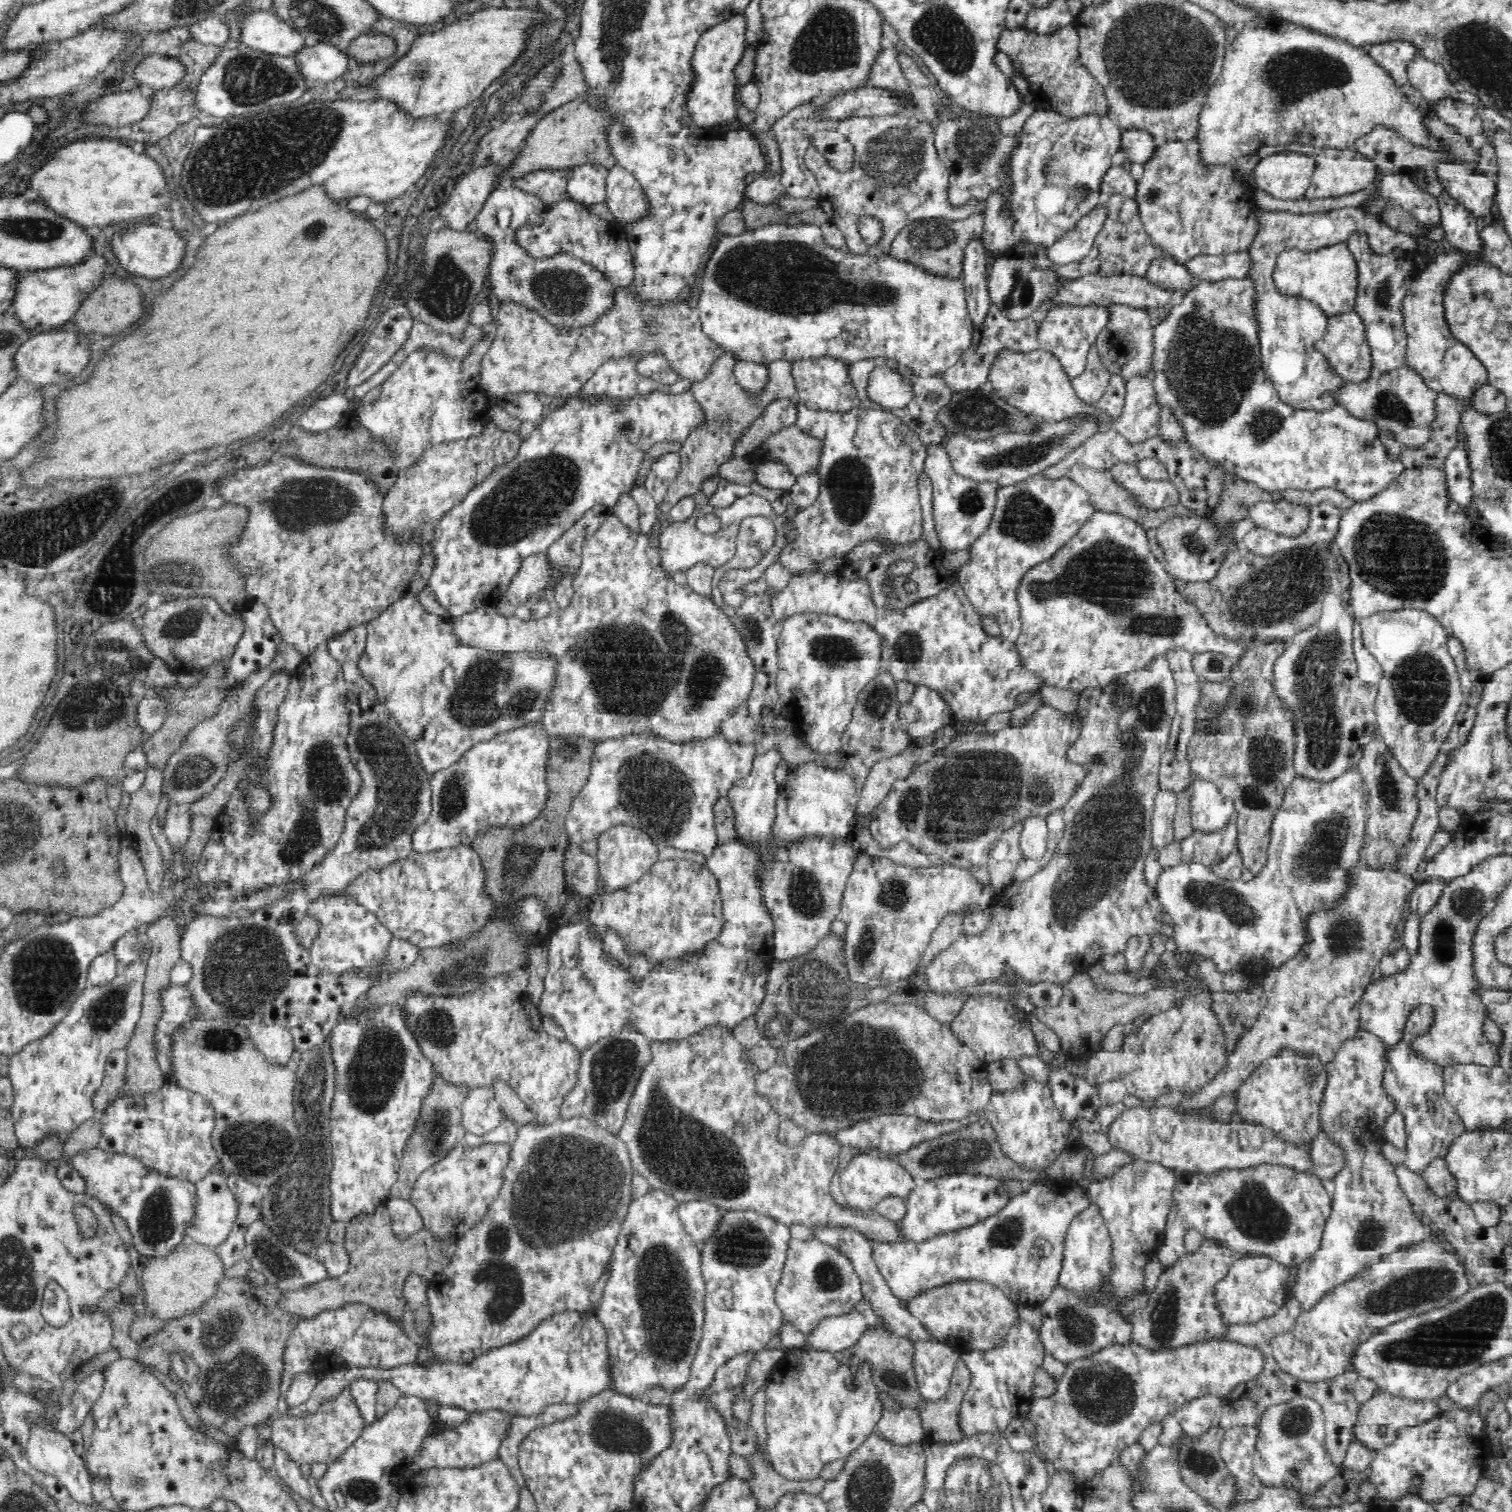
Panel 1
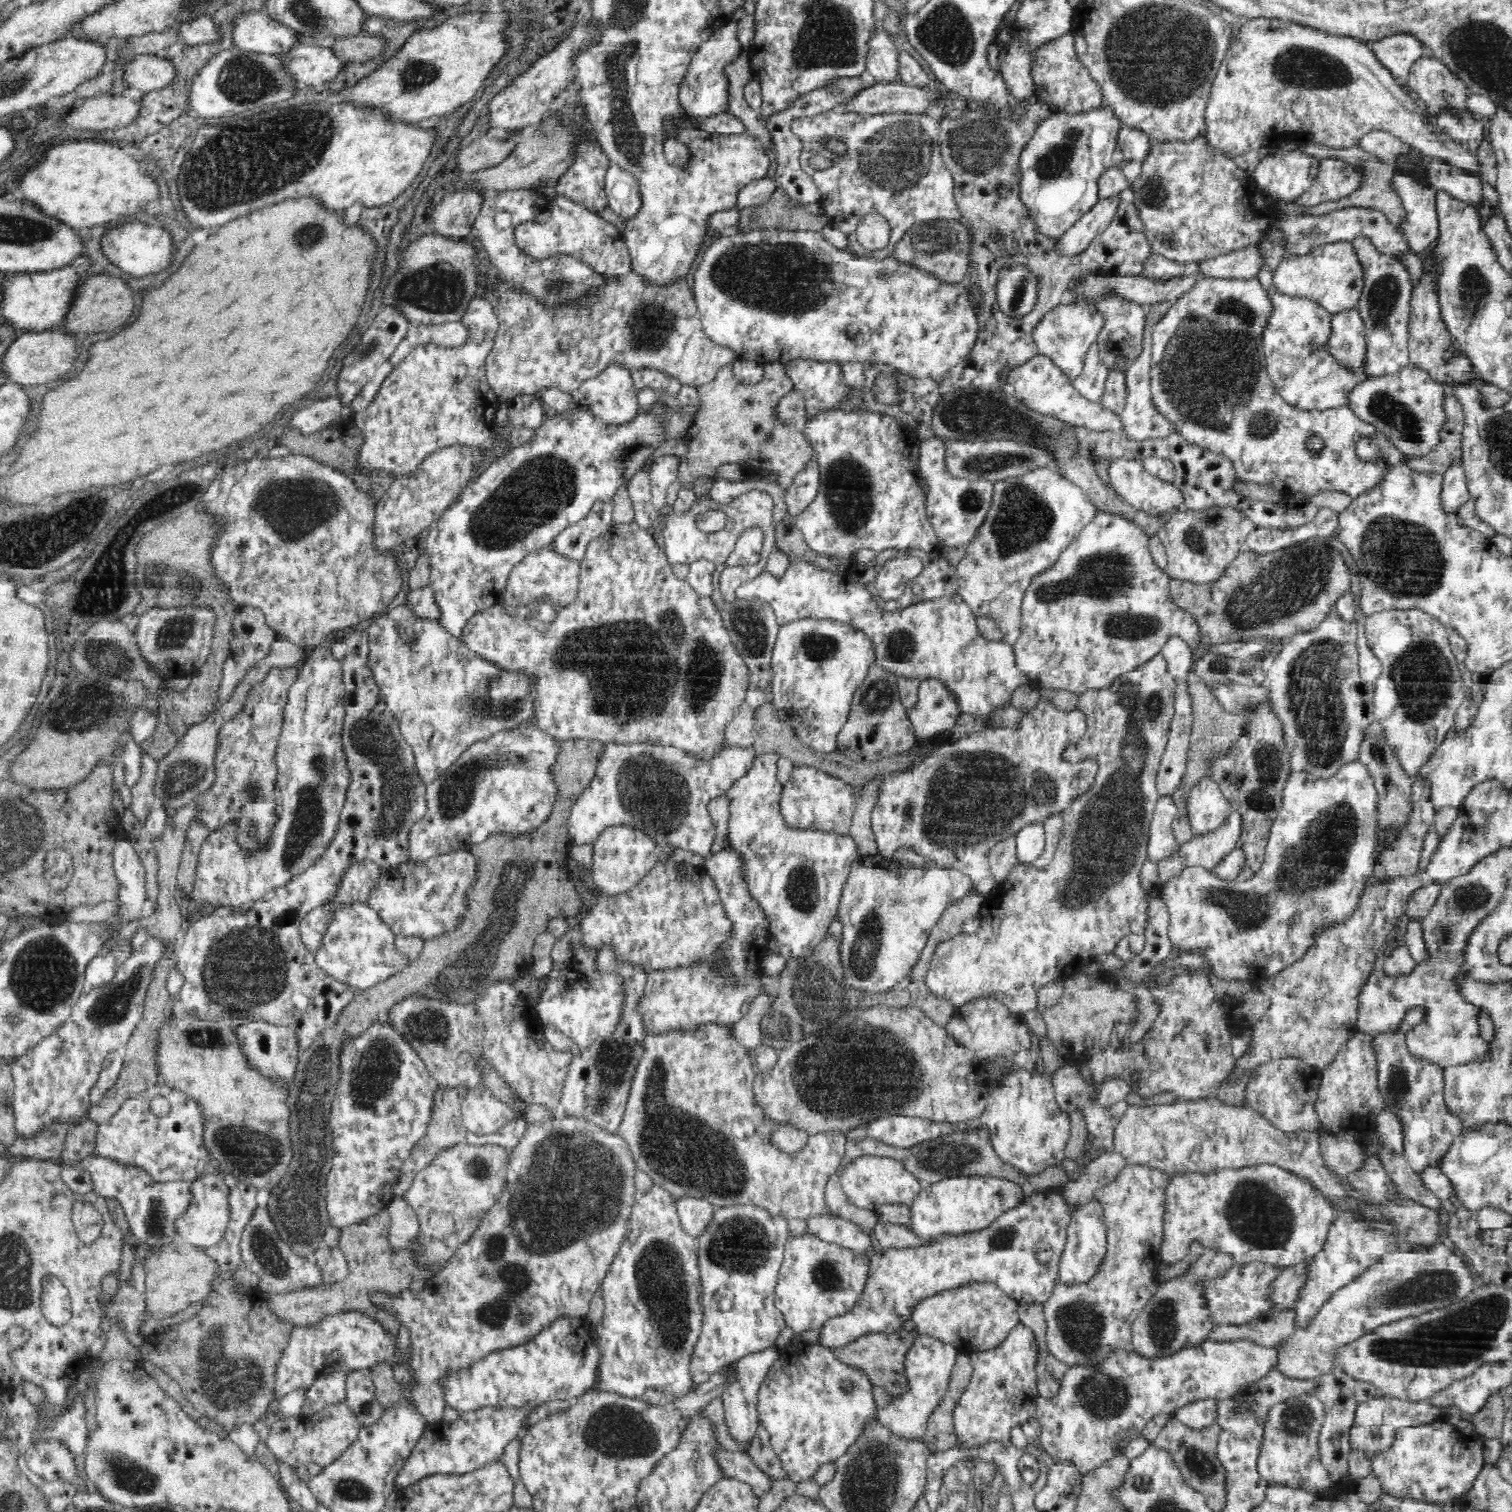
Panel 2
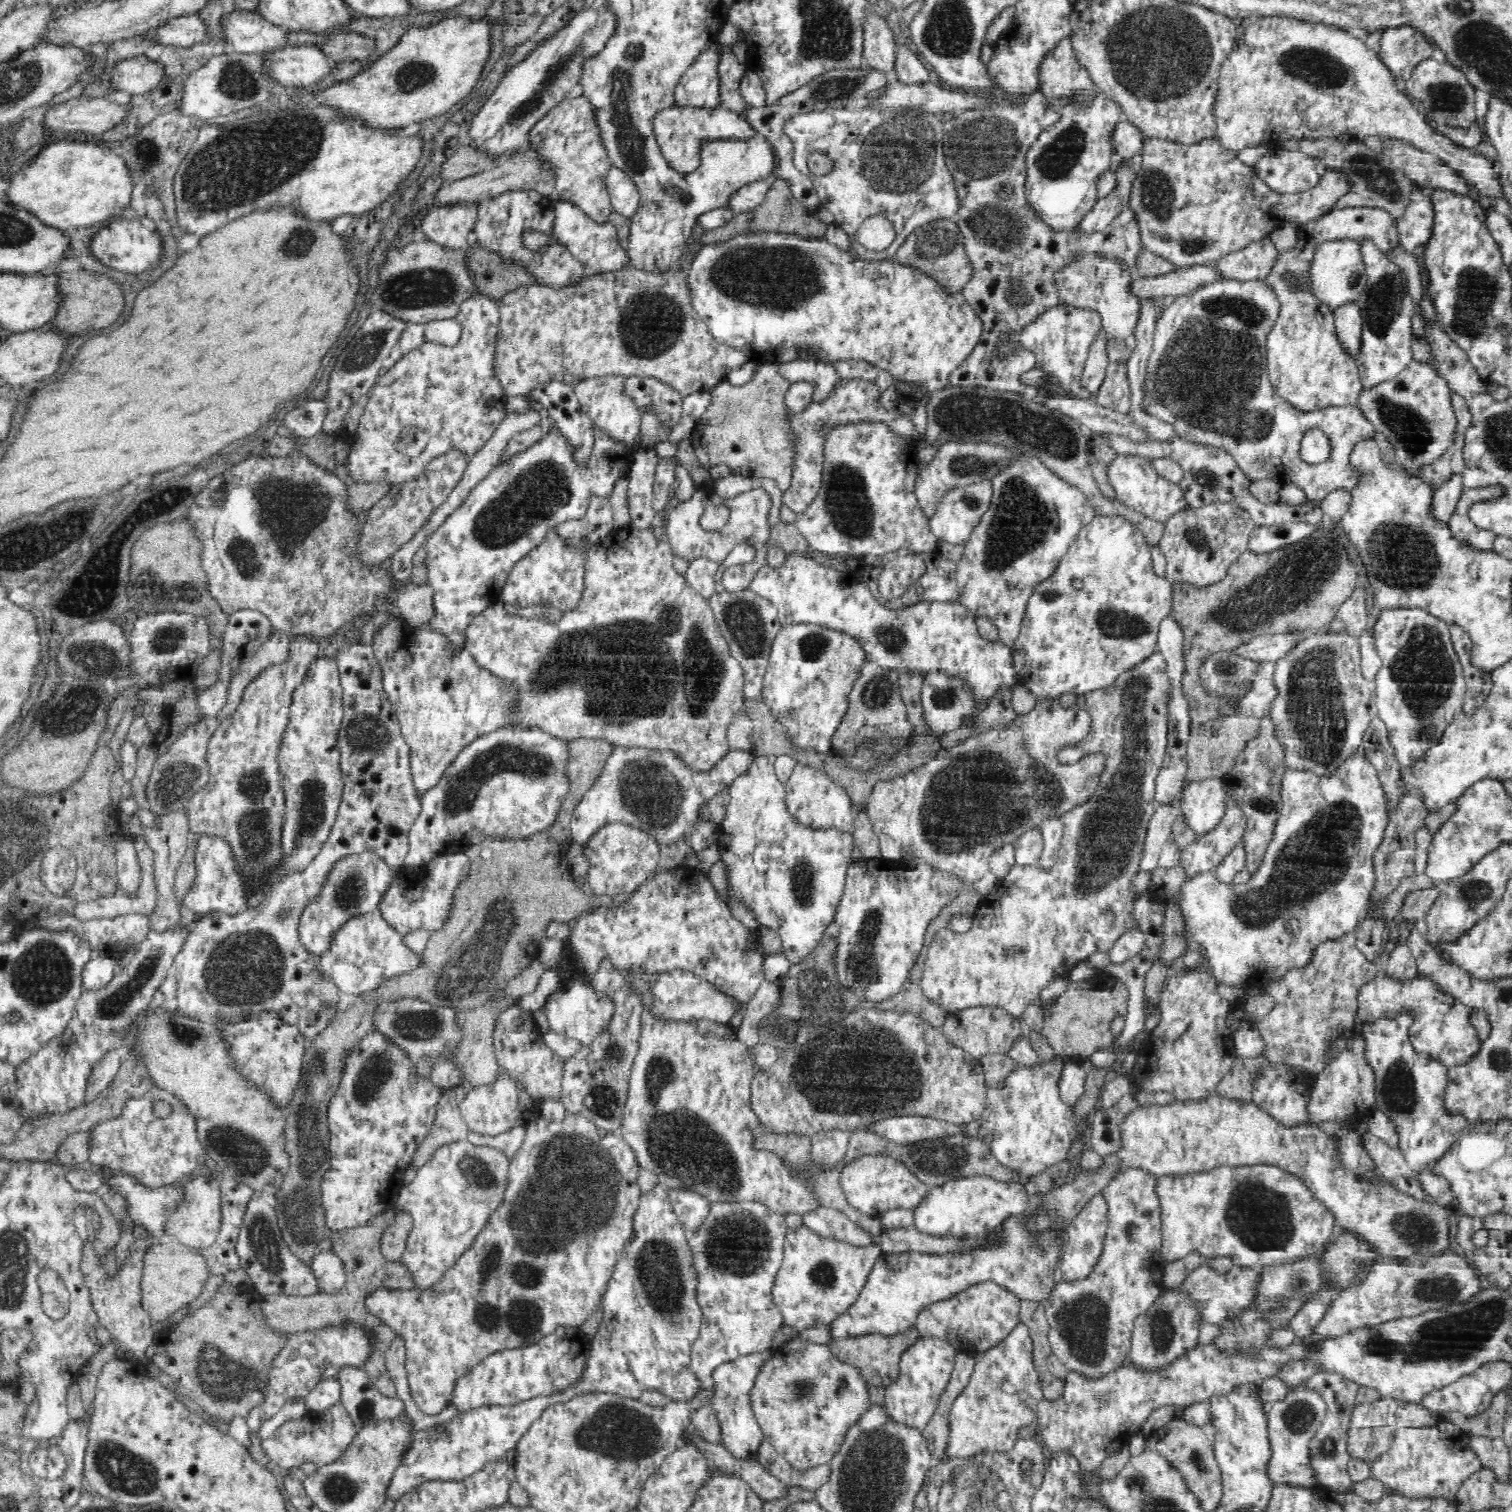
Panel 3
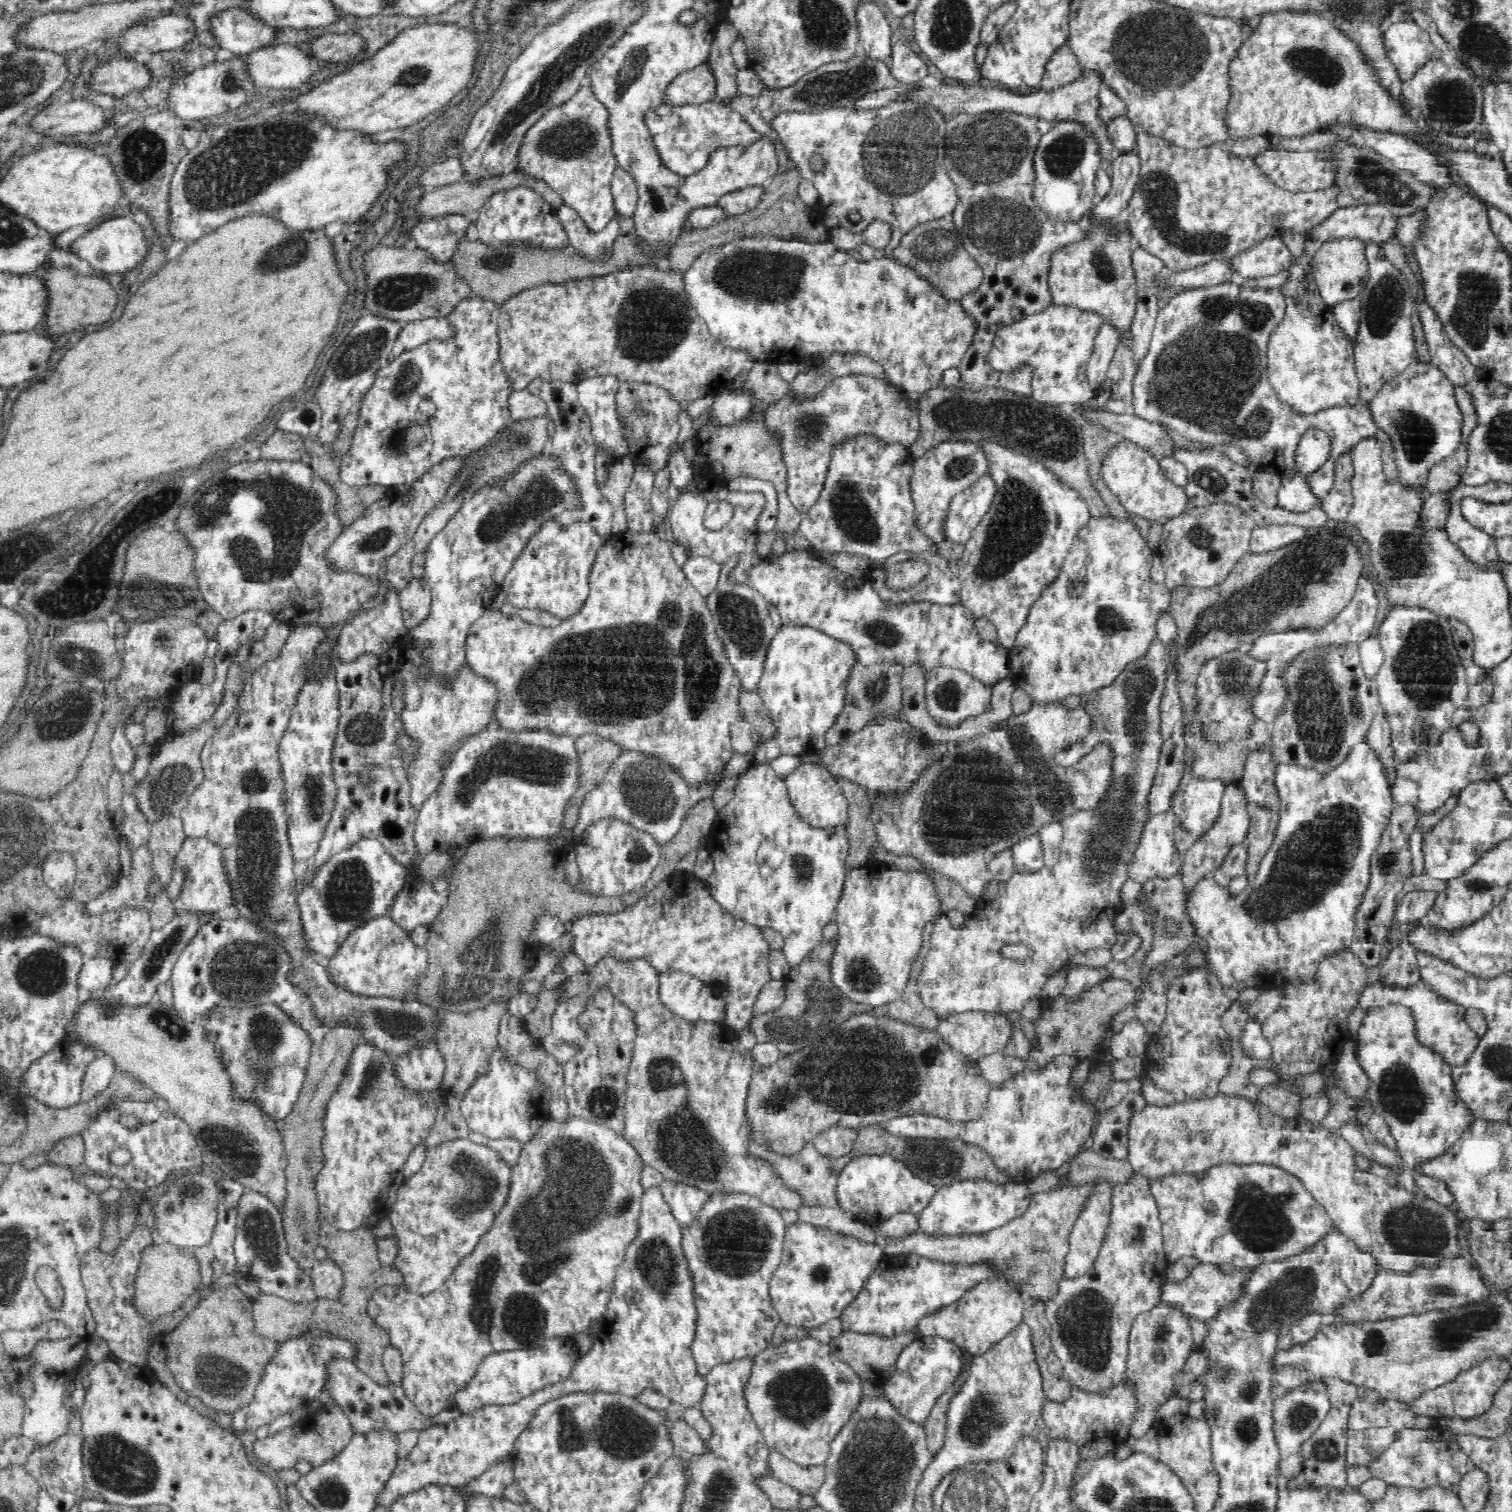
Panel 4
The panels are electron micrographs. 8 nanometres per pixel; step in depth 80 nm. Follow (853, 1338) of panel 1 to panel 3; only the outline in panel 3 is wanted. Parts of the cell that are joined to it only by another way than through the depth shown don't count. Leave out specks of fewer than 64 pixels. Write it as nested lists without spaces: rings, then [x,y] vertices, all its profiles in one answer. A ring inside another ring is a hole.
[[[1023,1215],[1006,1218],[1004,1224],[997,1229],[996,1235],[1002,1237],[998,1248],[978,1248],[976,1252],[946,1256],[914,1251],[898,1254],[882,1252],[858,1298],[831,1323],[831,1338],[875,1333],[888,1336],[911,1331],[924,1308],[940,1300],[950,1300],[971,1285],[984,1281],[992,1281],[1010,1289],[1020,1300],[1042,1301],[1048,1298],[1059,1278],[1058,1244],[1064,1244],[1065,1240],[1062,1236],[1057,1236],[1057,1232],[1044,1232],[1046,1238],[1027,1236],[1027,1231],[1021,1226],[1022,1217]],[[1054,1233],[1056,1236],[1053,1236]],[[1044,1245],[1046,1248],[1043,1248]],[[1036,1250],[1039,1250],[1039,1254]]]

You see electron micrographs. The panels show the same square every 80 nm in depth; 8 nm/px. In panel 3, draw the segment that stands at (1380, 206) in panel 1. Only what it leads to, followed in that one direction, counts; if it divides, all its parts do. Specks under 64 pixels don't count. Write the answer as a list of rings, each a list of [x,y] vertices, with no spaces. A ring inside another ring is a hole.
[[[1418,188],[1412,196],[1411,206],[1408,206],[1404,215],[1396,219],[1400,246],[1410,254],[1413,254],[1417,247],[1422,248],[1432,234],[1434,208],[1430,191]]]

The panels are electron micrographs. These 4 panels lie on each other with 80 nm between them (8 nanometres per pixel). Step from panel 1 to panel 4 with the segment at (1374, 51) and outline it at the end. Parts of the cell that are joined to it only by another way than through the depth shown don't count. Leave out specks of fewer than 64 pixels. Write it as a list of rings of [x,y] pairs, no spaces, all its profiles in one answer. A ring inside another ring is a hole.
[[[1414,19],[1391,24],[1384,32],[1384,44],[1403,81],[1410,80],[1430,61],[1442,58],[1442,51],[1430,39],[1428,30],[1422,30]]]

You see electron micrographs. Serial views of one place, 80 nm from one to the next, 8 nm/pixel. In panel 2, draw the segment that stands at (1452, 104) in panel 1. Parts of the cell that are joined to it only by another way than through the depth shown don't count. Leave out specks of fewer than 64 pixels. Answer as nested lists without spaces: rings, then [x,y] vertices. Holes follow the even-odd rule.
[[[1446,110],[1438,114],[1436,124],[1440,132],[1446,133],[1457,142],[1463,142],[1468,146],[1468,150],[1477,156],[1484,132],[1484,123],[1475,118],[1473,113],[1468,112],[1468,114],[1462,114],[1462,118],[1458,118],[1456,114]]]

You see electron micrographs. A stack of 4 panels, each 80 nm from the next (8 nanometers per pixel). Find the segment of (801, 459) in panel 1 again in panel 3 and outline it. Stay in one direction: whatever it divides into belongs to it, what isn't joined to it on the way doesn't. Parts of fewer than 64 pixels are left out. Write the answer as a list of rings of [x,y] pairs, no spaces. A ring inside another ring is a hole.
[[[764,361],[757,363],[751,379],[742,386],[724,380],[710,390],[712,402],[696,424],[688,443],[702,468],[726,465],[731,475],[772,479],[784,492],[790,488],[791,462],[794,448],[784,404],[788,382],[779,372],[779,365]]]

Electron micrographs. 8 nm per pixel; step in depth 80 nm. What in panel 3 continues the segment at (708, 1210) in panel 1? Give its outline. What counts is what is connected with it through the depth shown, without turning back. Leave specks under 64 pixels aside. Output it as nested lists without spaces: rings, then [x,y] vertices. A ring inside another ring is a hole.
[[[670,1187],[666,1190],[668,1201],[672,1204],[675,1215],[683,1228],[688,1234],[696,1230],[706,1218],[708,1208],[710,1208],[709,1199],[698,1192],[685,1190],[685,1188]]]

